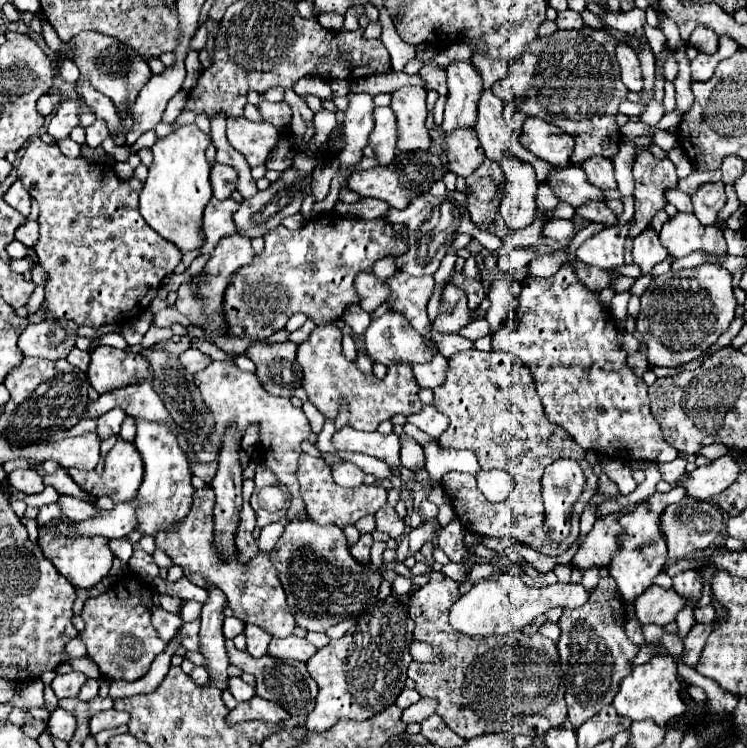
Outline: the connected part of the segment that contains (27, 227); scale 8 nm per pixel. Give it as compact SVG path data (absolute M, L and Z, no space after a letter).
M27 219L27 223L23 223L23 227L19 227L19 241L25 247L33 247L39 239L39 221L37 219Z

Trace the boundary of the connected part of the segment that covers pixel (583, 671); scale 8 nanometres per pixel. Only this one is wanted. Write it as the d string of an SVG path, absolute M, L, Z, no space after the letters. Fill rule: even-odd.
M609 575L599 579L583 607L563 611L559 619L561 637L557 641L557 653L565 679L569 721L573 727L579 727L591 715L597 715L603 707L607 707L619 689L619 681L629 673L631 659L637 655L639 645L627 639L625 623L627 609L619 589L615 587L615 579Z

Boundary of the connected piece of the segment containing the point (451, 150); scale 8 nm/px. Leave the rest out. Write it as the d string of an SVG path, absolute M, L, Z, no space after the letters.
M459 127L449 133L443 133L447 143L447 167L455 175L469 177L485 159L479 137L473 127Z

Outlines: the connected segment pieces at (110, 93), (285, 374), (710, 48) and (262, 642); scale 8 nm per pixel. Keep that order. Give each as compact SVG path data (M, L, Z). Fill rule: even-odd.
M83 31L75 35L75 39L69 41L69 47L73 51L73 61L81 71L77 85L89 81L97 91L101 91L115 103L119 113L125 107L127 99L131 101L137 99L141 87L151 77L149 63L141 55L137 55L133 47L127 47L127 43L119 43L117 39L111 39L109 35L99 35L95 31Z
M291 341L273 345L253 345L245 355L255 363L257 377L263 389L271 395L293 397L295 389L303 385L303 371L295 359L297 345Z
M699 25L691 37L689 37L688 45L691 47L697 47L699 53L707 53L707 55L713 55L719 45L717 45L717 33L705 25Z
M247 625L245 627L245 635L247 635L247 651L253 657L263 657L267 655L267 645L271 641L271 635L267 631L263 631L257 625Z

